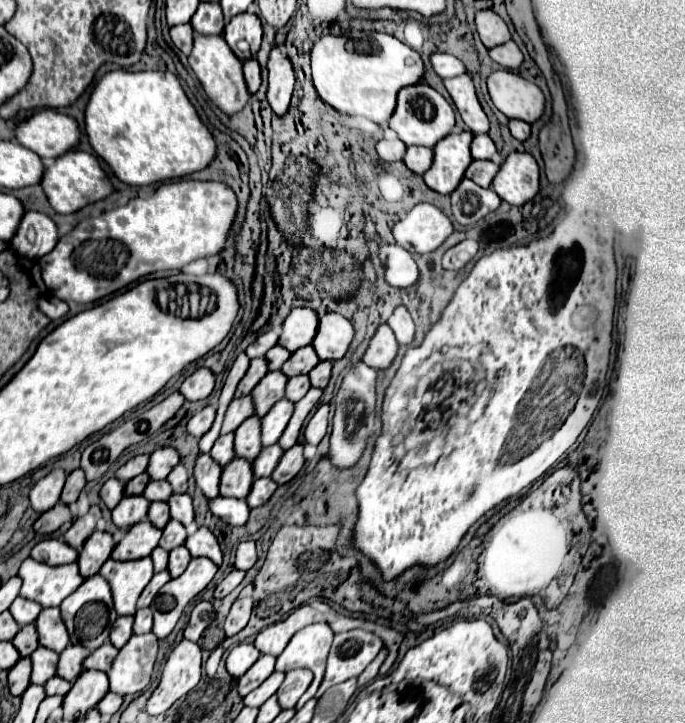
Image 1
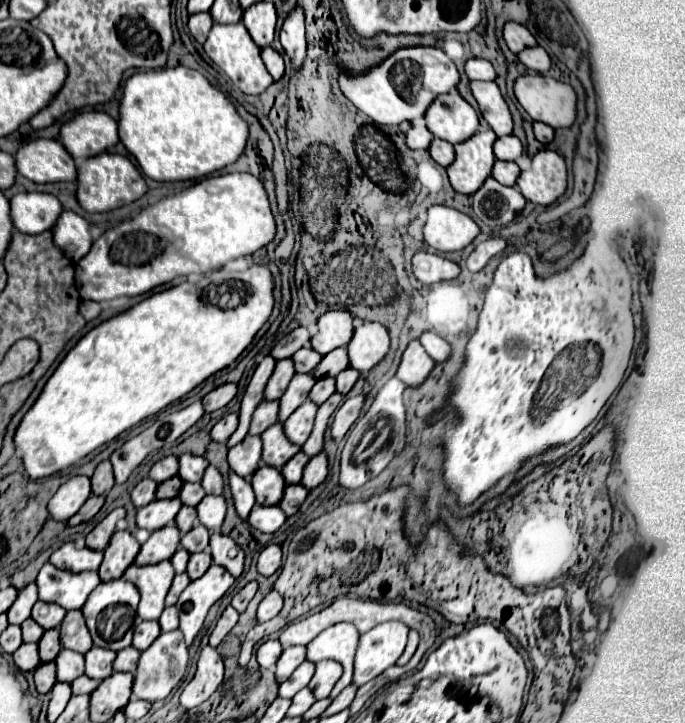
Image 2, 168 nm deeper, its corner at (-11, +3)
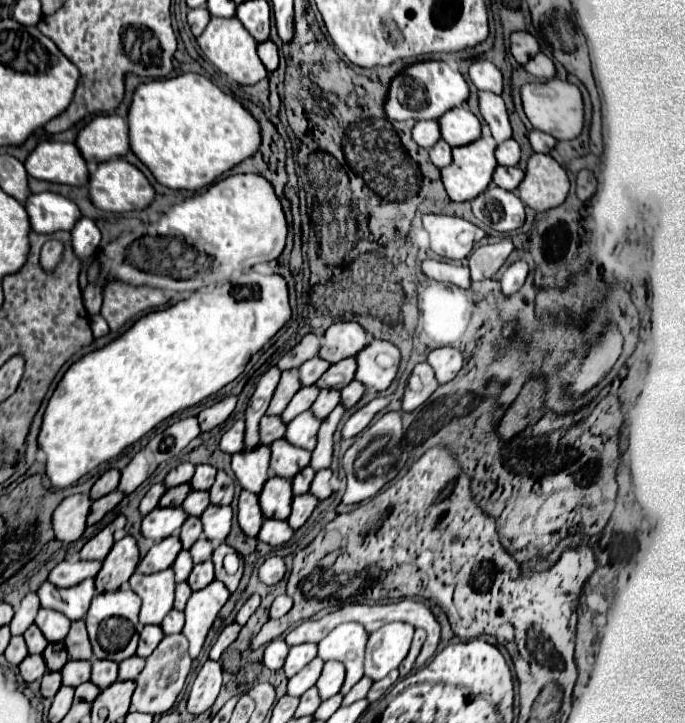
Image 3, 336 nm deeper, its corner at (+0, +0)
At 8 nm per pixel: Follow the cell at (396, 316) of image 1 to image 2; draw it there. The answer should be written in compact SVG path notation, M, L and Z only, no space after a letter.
M424 332L420 336L420 342L422 346L426 348L426 352L436 360L436 362L444 362L450 358L450 352L452 352L452 346L450 342L446 342L444 338L432 334L432 332Z

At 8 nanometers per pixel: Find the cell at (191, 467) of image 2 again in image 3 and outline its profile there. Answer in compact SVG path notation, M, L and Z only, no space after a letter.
M197 465L195 473L191 477L191 489L203 489L203 491L209 489L213 485L215 473L217 473L217 469L211 465Z

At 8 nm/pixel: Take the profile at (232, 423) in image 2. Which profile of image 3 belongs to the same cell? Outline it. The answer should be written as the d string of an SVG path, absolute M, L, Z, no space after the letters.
M235 421L219 439L219 449L225 453L237 453L243 451L243 431L245 431L245 423L243 421Z

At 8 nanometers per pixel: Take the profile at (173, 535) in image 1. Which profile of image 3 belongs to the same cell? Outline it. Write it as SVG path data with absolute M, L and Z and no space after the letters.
M201 537L201 539L197 539L197 543L193 543L193 547L189 549L189 553L191 553L191 557L193 557L195 563L201 563L201 561L207 561L211 557L213 549L215 549L215 543L211 543L209 539Z

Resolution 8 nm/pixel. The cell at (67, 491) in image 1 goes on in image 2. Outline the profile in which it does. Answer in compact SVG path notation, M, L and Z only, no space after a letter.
M104 460L102 464L98 464L94 476L92 476L92 494L100 496L100 494L108 494L114 486L114 472L112 472L112 464L108 464L108 460Z

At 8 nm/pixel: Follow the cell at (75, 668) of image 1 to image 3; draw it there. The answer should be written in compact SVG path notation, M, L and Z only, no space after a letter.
M93 659L91 681L97 683L97 687L101 687L101 689L115 683L117 681L117 663L107 661L107 659Z

